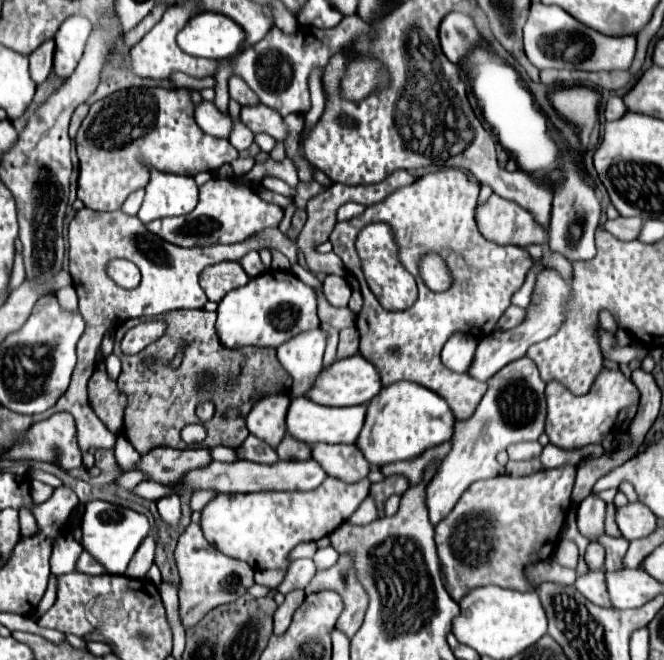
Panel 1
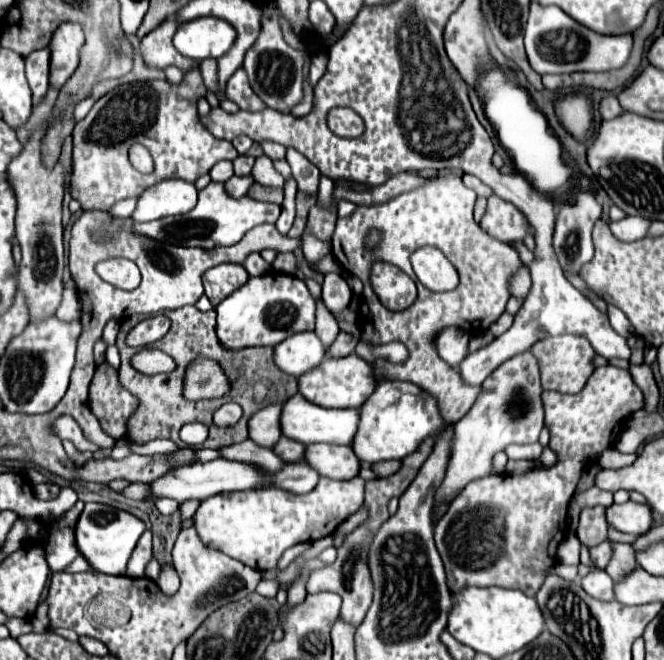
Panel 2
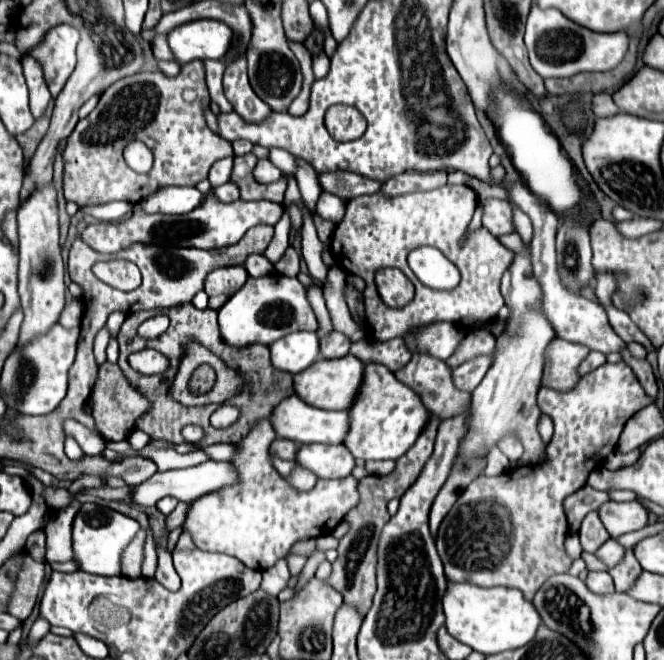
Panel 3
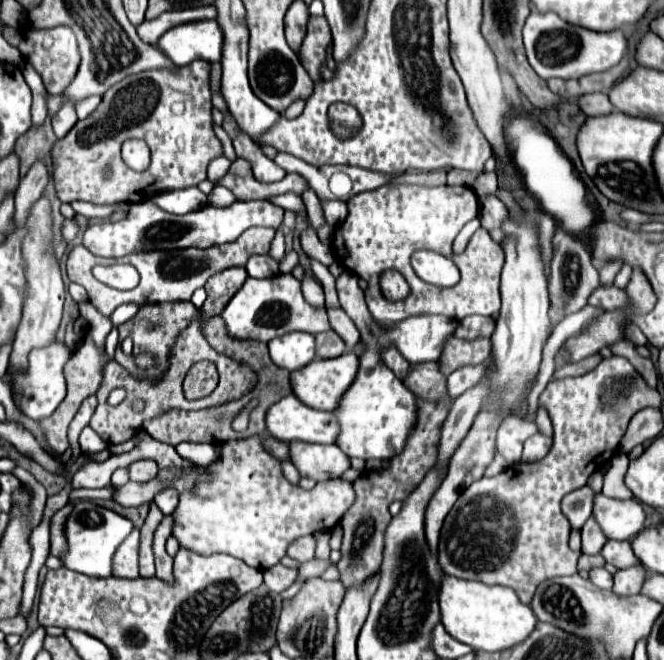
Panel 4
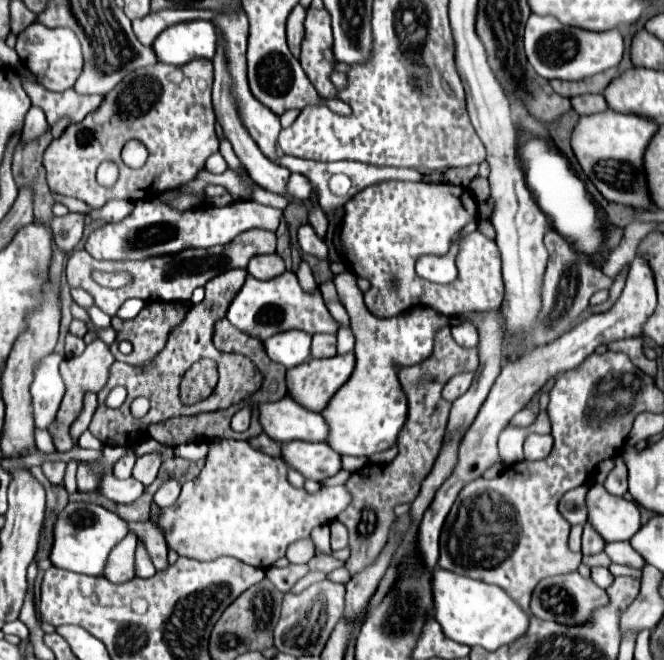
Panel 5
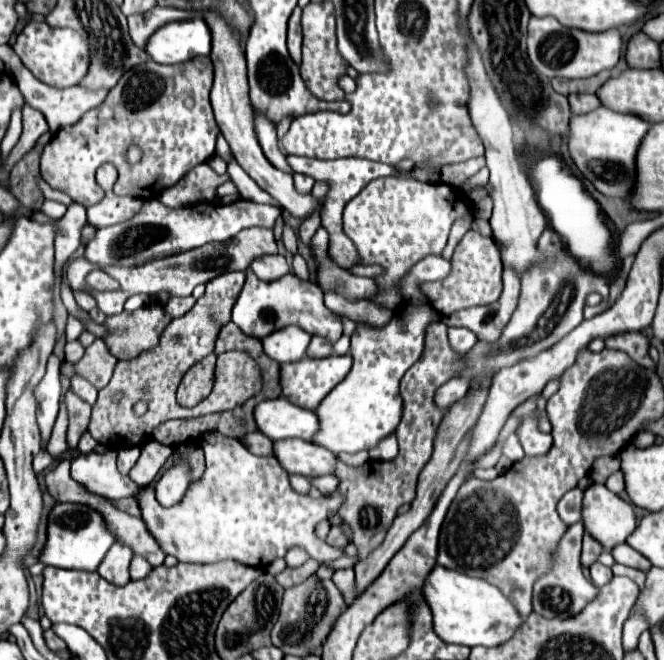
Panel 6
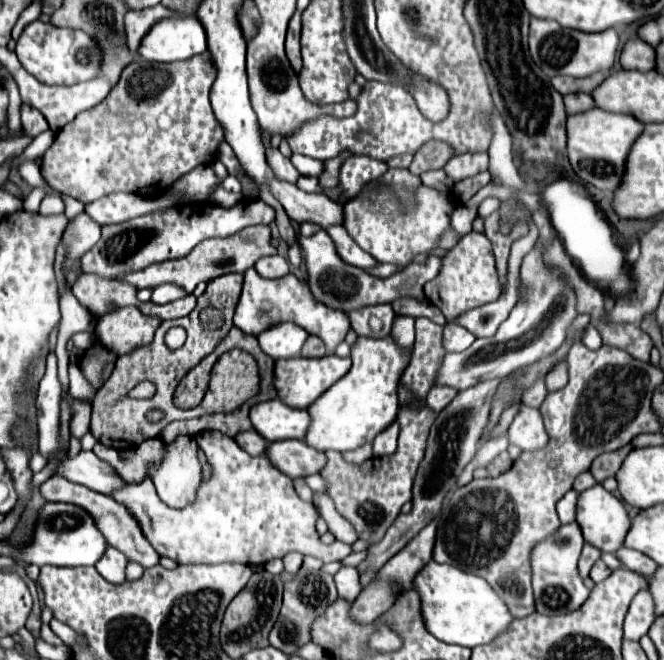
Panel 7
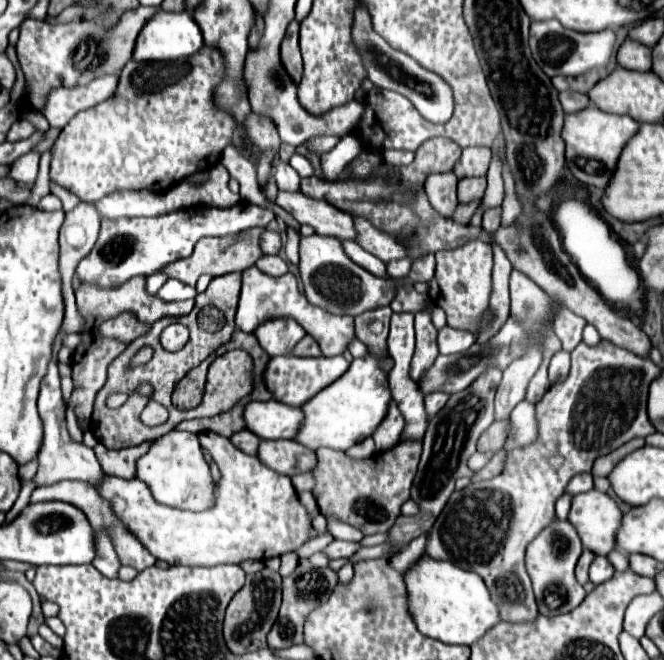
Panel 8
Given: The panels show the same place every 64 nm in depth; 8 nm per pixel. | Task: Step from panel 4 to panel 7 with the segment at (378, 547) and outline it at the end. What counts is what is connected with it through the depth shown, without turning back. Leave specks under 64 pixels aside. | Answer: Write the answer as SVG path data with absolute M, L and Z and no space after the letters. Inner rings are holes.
M416 318L416 346L412 362L402 374L402 384L408 386L416 396L424 398L434 386L436 370L444 358L442 348L442 326L430 322L428 318ZM426 406L422 410L402 408L398 412L398 420L402 432L398 438L398 448L390 456L370 458L362 464L350 464L342 458L340 452L334 450L324 452L326 468L322 468L320 476L326 482L326 494L334 500L336 510L356 528L360 538L370 542L382 540L386 530L392 526L394 518L400 514L400 508L412 500L412 482L424 458L426 438L432 422L436 420L436 414Z

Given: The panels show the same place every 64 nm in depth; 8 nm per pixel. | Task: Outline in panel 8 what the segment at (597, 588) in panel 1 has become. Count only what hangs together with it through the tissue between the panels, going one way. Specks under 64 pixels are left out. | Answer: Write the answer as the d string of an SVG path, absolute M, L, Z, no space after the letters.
M596 556L594 562L590 564L590 580L598 586L610 580L610 576L614 576L614 566L610 564L610 560L606 556Z

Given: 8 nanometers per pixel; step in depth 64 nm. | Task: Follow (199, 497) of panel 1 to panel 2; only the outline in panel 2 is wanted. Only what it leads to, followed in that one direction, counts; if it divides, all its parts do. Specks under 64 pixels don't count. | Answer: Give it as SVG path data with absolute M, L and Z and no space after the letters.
M188 500L188 502L180 504L180 518L182 518L182 524L186 524L186 522L194 516L194 512L196 512L198 504L200 504L198 500Z

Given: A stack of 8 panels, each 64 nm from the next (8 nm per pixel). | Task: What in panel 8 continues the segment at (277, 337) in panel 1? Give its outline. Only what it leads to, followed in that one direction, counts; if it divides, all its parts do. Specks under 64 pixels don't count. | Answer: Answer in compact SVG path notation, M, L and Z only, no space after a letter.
M256 266L246 268L242 272L242 292L240 292L240 302L238 302L238 312L236 312L236 328L242 332L254 332L264 320L274 318L274 316L292 316L304 330L310 334L318 344L324 356L338 356L344 354L348 344L354 338L354 318L352 316L334 316L330 312L324 312L322 308L312 306L302 292L298 292L298 282L294 274L284 274L284 276L266 276L260 272Z

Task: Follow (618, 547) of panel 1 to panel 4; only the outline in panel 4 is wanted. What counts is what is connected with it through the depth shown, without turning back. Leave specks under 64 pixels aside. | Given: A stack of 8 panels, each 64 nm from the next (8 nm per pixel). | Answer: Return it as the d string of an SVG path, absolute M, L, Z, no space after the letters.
M634 566L634 568L626 568L614 574L614 586L612 592L616 596L630 596L630 594L638 594L642 588L642 580L646 580L646 570L644 566Z

